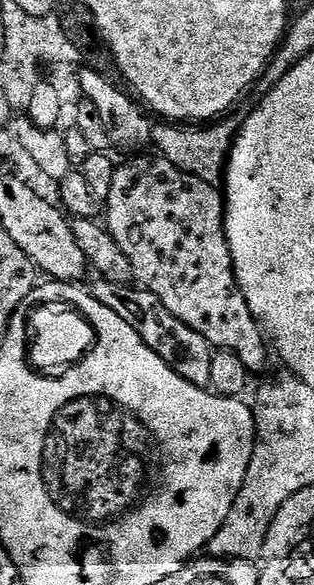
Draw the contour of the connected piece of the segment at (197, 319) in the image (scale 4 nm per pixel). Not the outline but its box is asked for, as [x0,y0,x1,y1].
[107,158,271,375]

